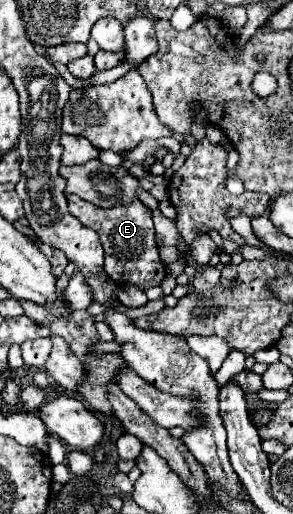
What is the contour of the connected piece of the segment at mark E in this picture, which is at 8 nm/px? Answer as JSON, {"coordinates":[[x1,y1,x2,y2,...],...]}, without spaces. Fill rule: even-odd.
{"coordinates":[[69,195,69,211,75,215,85,227,93,229,101,237,101,245,105,249,105,273,115,283,133,283,139,285,143,291,149,287,161,285,165,277,165,265,159,259,157,243,155,243,155,229,151,211,137,199,131,205,121,205,115,209,101,209,77,195]]}

